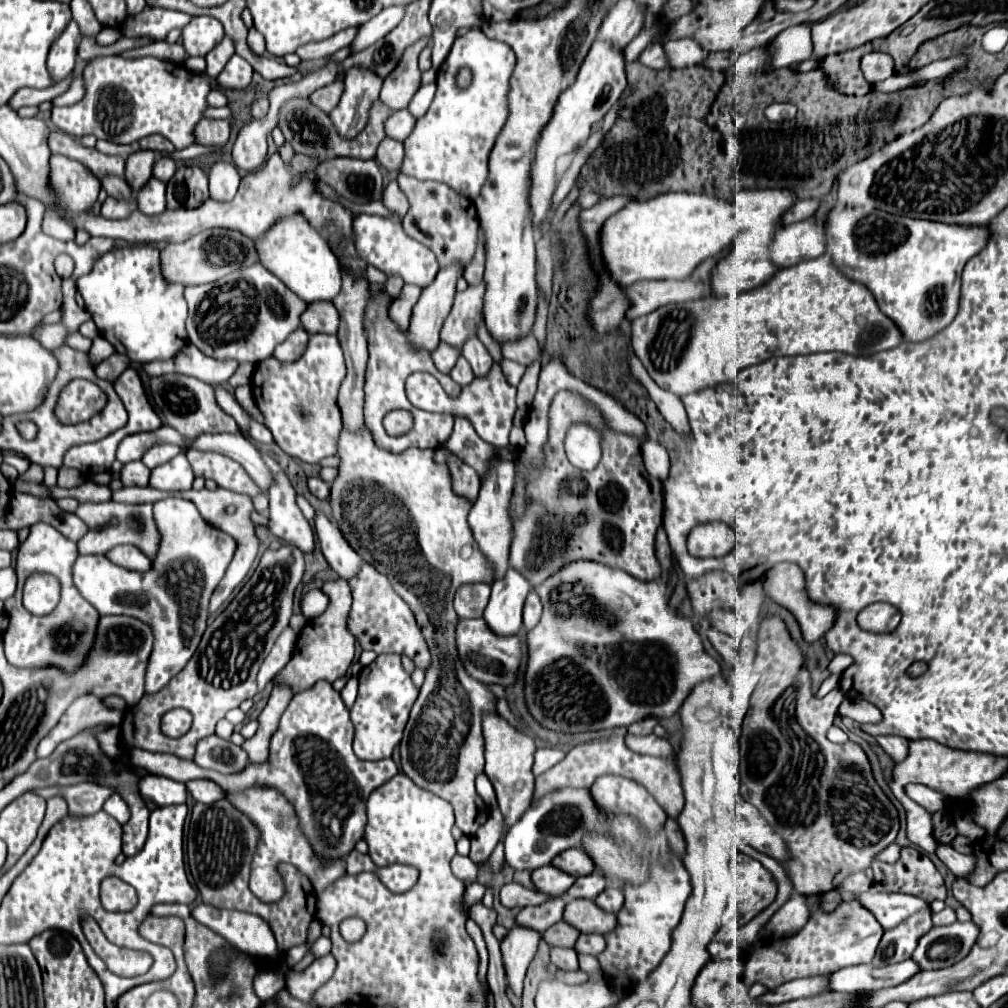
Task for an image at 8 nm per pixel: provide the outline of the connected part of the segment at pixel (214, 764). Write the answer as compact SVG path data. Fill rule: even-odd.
M212 734L208 738L198 740L194 762L198 766L204 766L204 768L212 768L212 770L218 770L218 772L224 772L224 774L234 774L234 772L242 770L248 764L248 756L240 746L234 746L230 740L222 740L216 734Z

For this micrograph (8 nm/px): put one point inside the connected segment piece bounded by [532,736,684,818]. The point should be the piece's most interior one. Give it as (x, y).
(584, 763)

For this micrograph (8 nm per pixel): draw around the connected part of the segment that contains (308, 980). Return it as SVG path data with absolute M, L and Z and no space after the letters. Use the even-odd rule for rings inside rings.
M332 954L320 956L302 972L294 972L292 968L288 968L286 986L292 996L304 1002L312 1002L314 990L318 990L322 984L326 984L332 978L334 968L336 968L336 960Z

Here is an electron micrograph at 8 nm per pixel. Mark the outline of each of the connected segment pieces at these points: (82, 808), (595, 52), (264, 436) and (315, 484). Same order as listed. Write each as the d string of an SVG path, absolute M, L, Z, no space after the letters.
M82 782L82 784L72 784L66 788L42 788L42 790L38 790L38 794L44 798L62 794L68 800L70 814L86 816L86 814L98 812L102 808L104 800L114 794L114 790L110 790L108 786L94 784L94 782Z
M596 40L586 60L580 66L576 82L560 94L558 104L554 108L554 116L548 122L548 126L542 130L536 144L536 158L532 166L532 188L530 188L530 206L532 206L534 226L538 226L548 214L550 198L556 190L556 160L576 150L580 144L588 140L592 124L600 122L606 116L606 112L616 104L624 88L626 88L624 52L614 48L610 42Z
M256 420L250 422L250 426L248 426L248 434L250 434L250 438L254 438L254 440L258 440L258 442L266 442L266 444L274 442L272 434L268 432L268 428L266 428L264 424L256 422Z
M318 476L308 478L308 490L310 490L316 498L320 498L320 500L328 500L328 496L330 496L328 484L326 484L324 480L320 480Z

